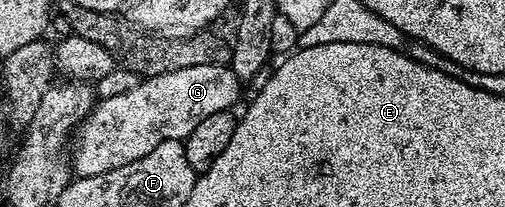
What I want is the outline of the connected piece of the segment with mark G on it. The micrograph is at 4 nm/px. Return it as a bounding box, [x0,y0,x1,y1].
[71,63,243,176]

